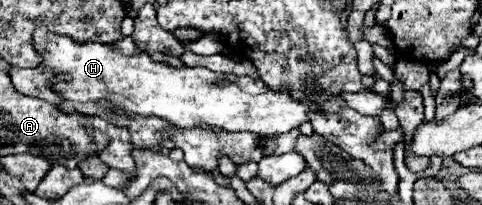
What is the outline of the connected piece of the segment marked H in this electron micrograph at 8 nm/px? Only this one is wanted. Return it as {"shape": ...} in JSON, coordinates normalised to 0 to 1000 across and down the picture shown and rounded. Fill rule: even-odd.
{"shape":[[[79,132],[71,151],[71,220],[91,288],[87,327],[104,327],[116,356],[145,356],[149,366],[145,405],[124,395],[124,405],[108,415],[108,434],[116,454],[124,454],[124,473],[149,483],[149,493],[220,483],[220,493],[237,502],[241,522],[257,532],[261,551],[286,551],[286,561],[299,561],[299,571],[320,561],[320,571],[344,580],[357,610],[382,620],[382,629],[394,629],[394,620],[407,620],[407,610],[436,610],[436,620],[456,620],[465,639],[519,639],[519,649],[531,649],[539,668],[564,668],[564,659],[598,649],[602,629],[622,620],[627,600],[643,590],[643,551],[664,541],[656,512],[635,512],[635,502],[602,473],[598,434],[568,444],[539,385],[473,366],[473,385],[481,385],[481,405],[461,415],[456,385],[465,385],[465,356],[444,356],[427,327],[373,327],[369,337],[369,327],[357,327],[349,307],[315,298],[307,259],[261,278],[249,249],[241,249],[237,220],[154,210],[145,180],[108,171],[95,132]]]}

